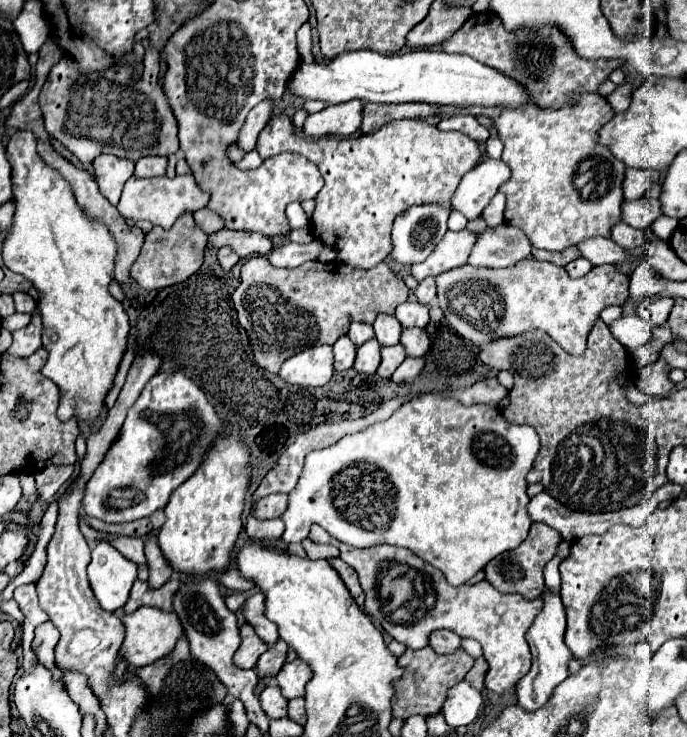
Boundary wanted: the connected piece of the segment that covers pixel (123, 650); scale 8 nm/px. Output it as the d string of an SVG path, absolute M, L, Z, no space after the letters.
M140 607L134 613L120 611L120 619L124 623L126 635L124 635L124 643L118 651L118 659L124 659L128 663L128 667L132 667L132 669L144 667L150 661L156 661L158 657L168 655L174 649L178 637L184 635L184 629L176 617L176 613L166 613L156 607Z

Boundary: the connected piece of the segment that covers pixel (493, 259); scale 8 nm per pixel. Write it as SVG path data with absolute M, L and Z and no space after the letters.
M502 223L476 235L476 243L468 255L468 265L500 269L530 257L530 251L532 245L528 237L524 237L514 225Z

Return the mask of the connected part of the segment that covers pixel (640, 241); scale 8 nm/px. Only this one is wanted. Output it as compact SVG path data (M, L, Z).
M616 223L612 229L610 229L610 239L614 243L618 243L622 249L626 251L632 251L636 247L642 247L644 243L648 243L650 239L654 239L654 235L650 231L640 231L640 229L632 229L624 223Z

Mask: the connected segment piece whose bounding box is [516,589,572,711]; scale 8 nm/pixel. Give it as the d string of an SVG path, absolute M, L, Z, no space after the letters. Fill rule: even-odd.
M548 589L542 593L542 599L544 599L544 607L536 615L534 623L530 625L530 629L526 633L526 641L530 645L530 649L532 649L532 669L516 685L518 705L528 709L528 711L536 711L542 705L546 705L548 697L552 695L552 687L558 685L560 681L564 681L564 677L570 675L566 663L572 659L572 653L566 647L566 643L564 643L564 631L566 631L564 605L560 601L560 595L558 593L550 593ZM534 649L536 649L536 657L534 657Z

